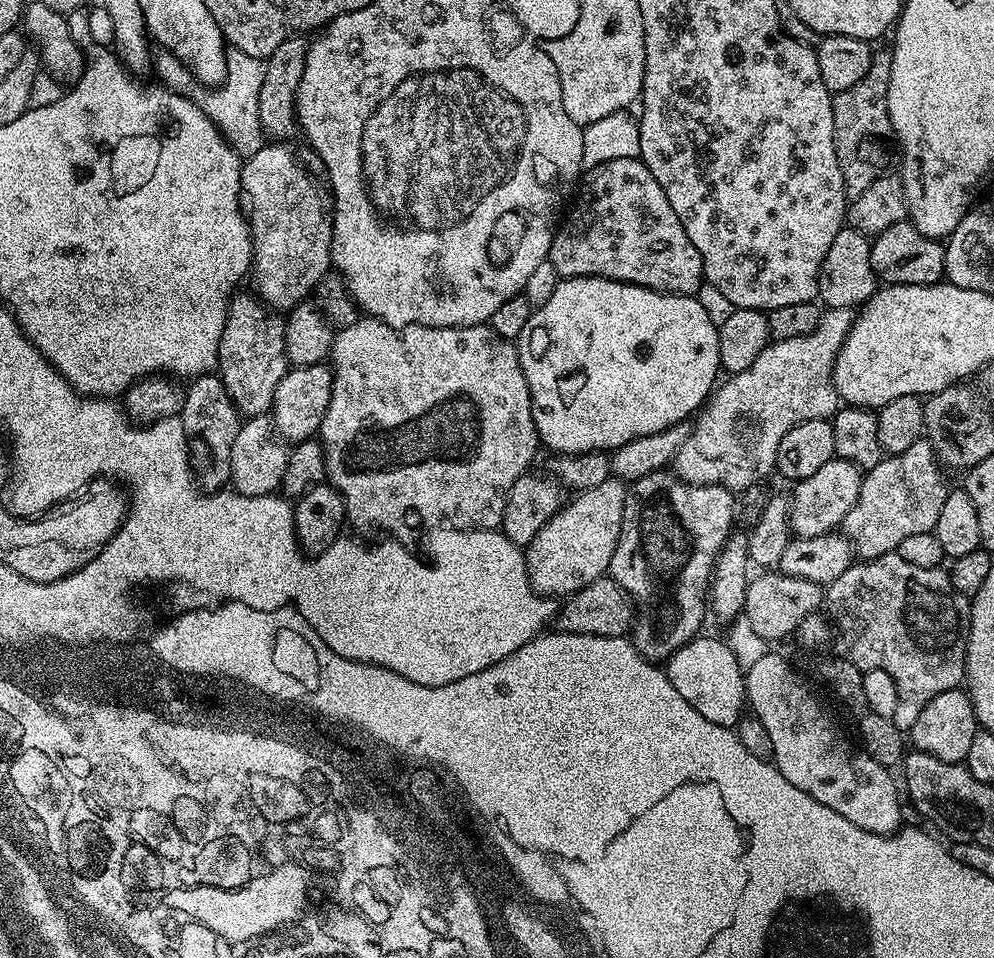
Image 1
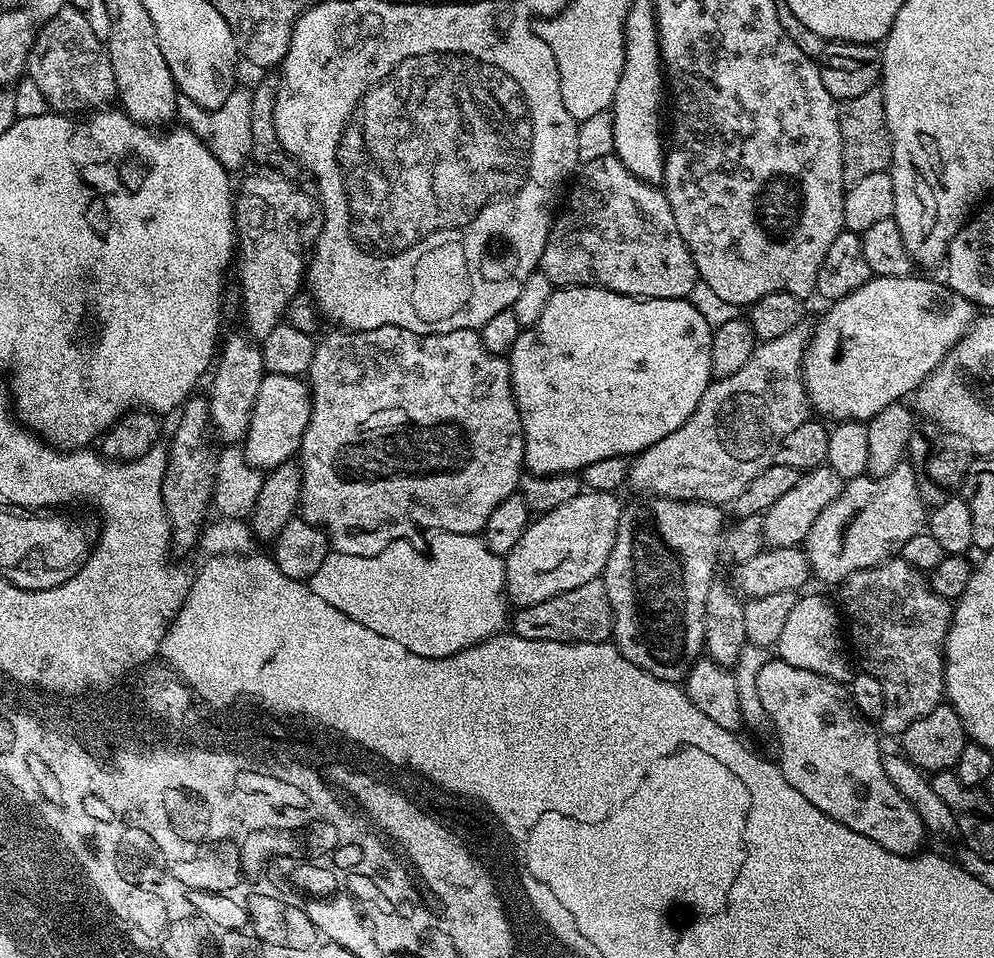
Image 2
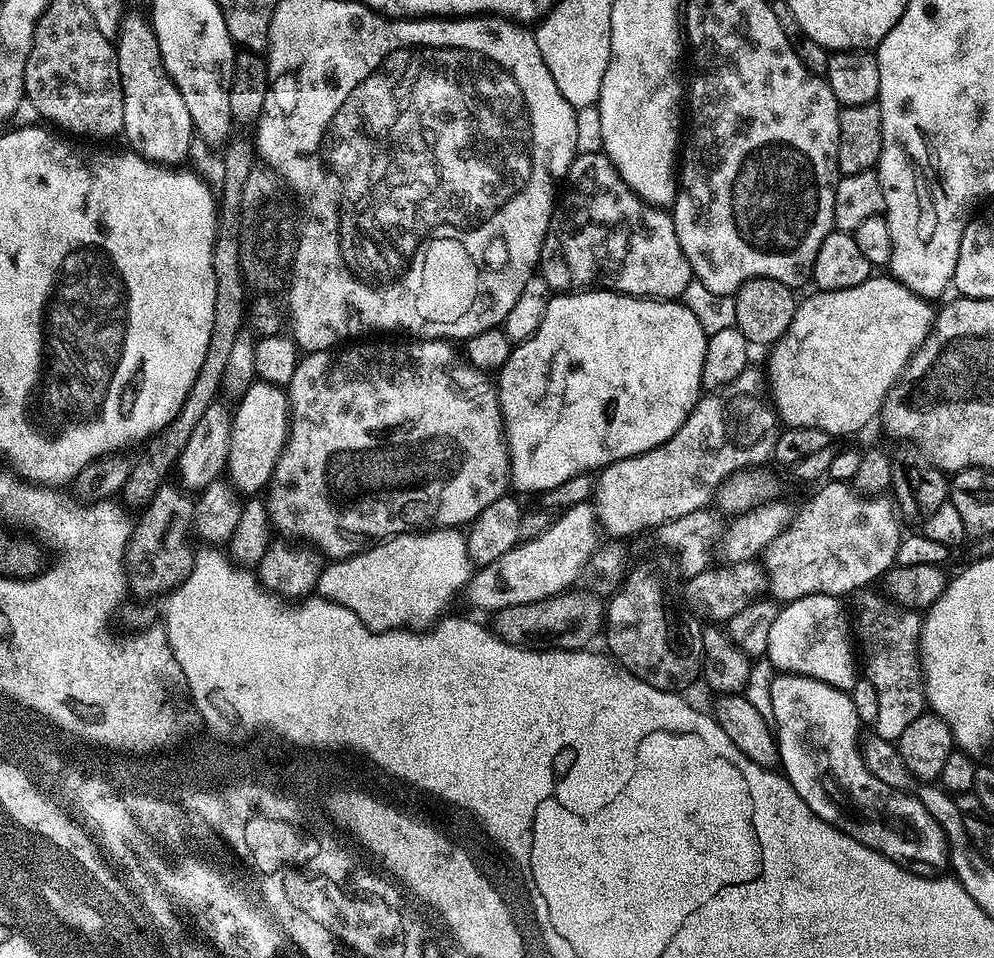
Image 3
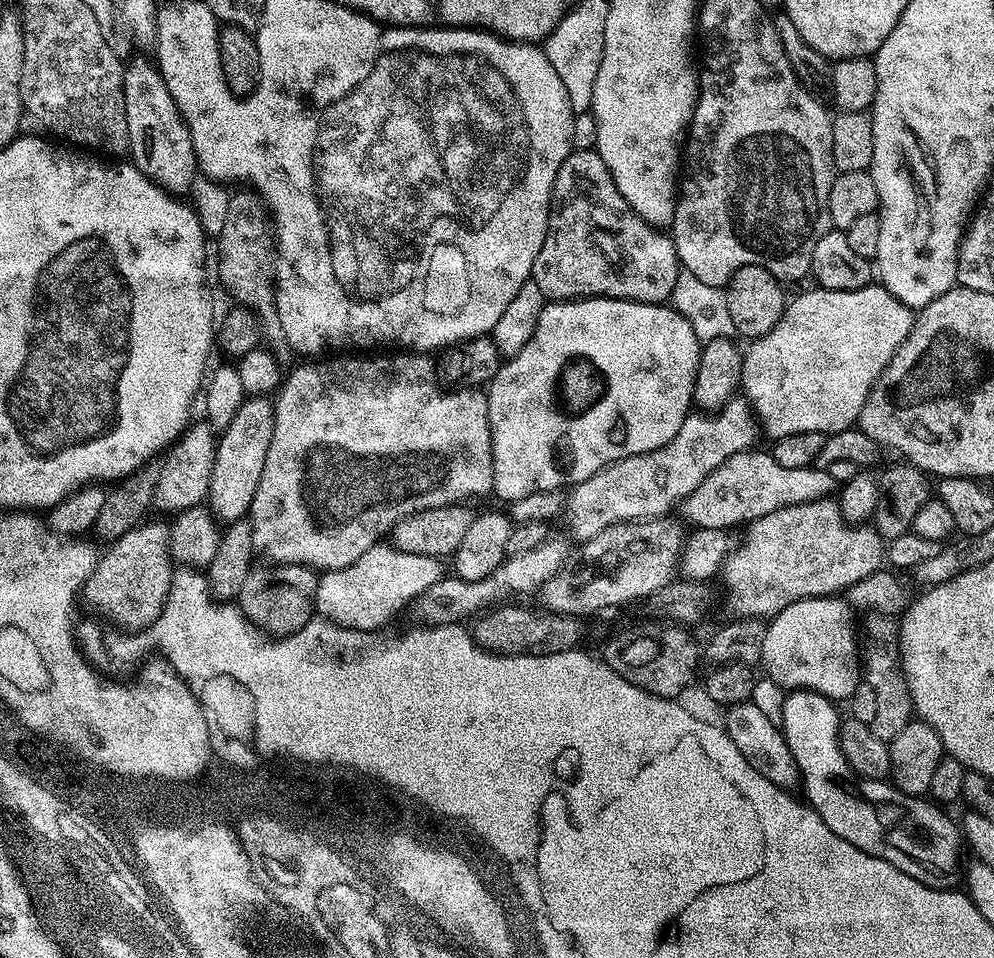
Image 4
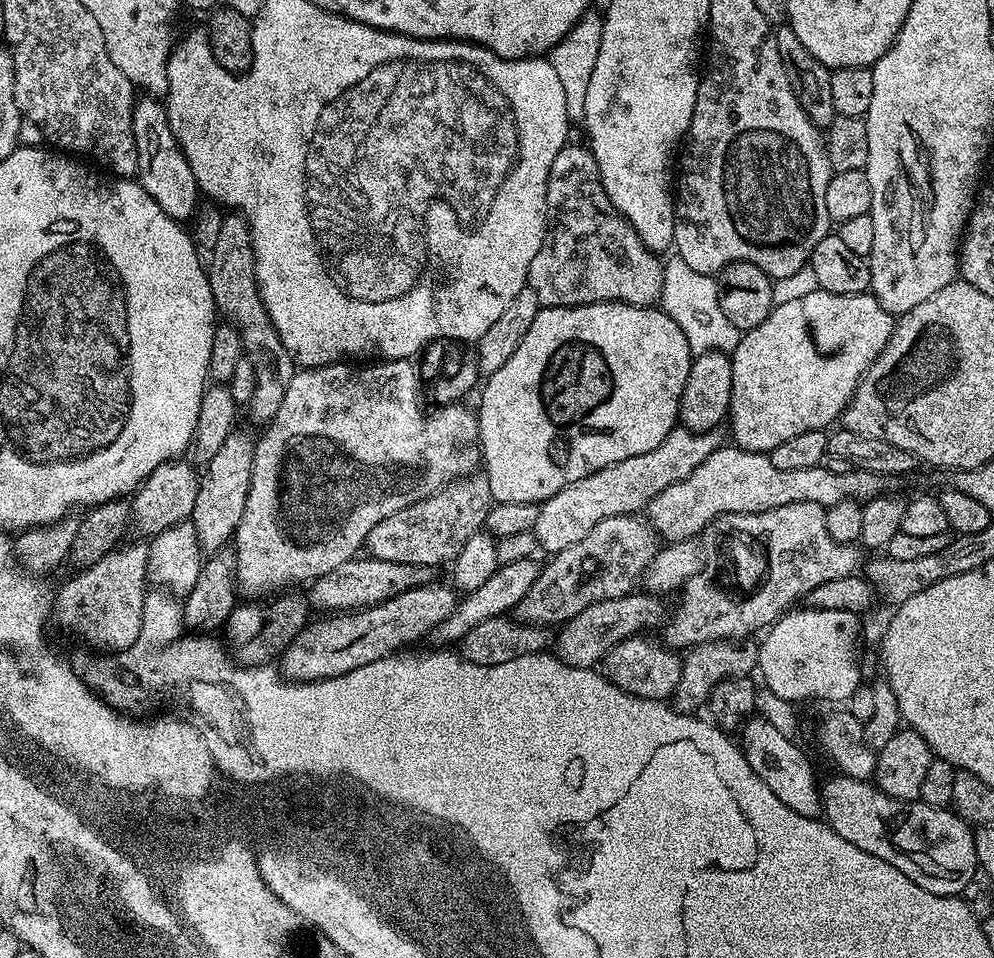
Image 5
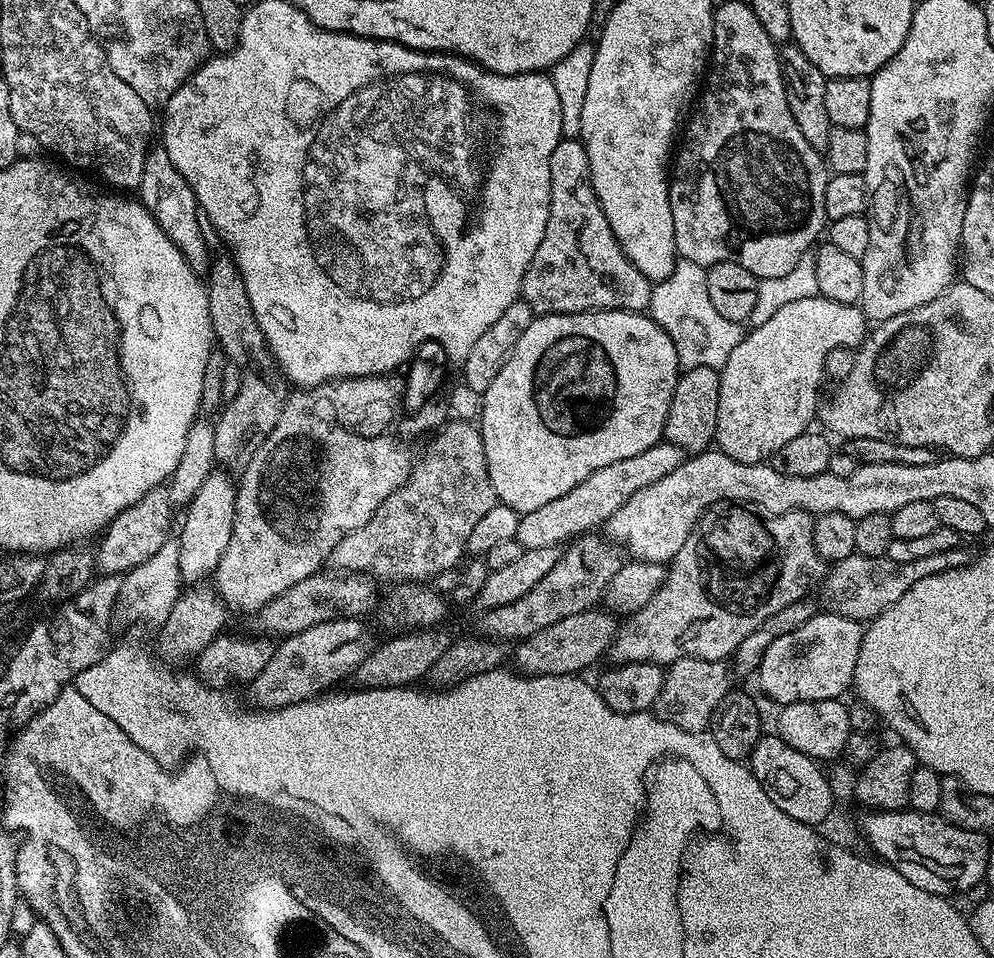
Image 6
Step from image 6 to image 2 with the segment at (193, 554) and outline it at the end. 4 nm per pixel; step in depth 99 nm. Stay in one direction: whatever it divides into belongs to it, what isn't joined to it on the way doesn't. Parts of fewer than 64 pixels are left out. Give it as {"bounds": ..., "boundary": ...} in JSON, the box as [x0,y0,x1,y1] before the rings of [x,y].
{"bounds":[242,373,312,470],"boundary":[[[267,373],[258,386],[258,398],[254,398],[254,410],[250,414],[250,426],[242,441],[246,462],[259,470],[271,470],[300,451],[302,434],[310,422],[312,397],[308,385],[299,376]]]}

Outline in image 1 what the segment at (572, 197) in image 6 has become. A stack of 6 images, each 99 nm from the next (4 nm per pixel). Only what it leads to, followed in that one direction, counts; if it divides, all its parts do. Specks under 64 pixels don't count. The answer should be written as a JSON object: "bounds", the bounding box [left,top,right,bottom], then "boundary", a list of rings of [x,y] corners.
{"bounds":[547,158,705,296],"boundary":[[[614,158],[614,162],[602,162],[602,166],[594,166],[587,169],[578,181],[578,187],[574,192],[574,199],[571,201],[572,209],[568,212],[568,221],[561,223],[556,230],[556,236],[548,251],[547,260],[558,270],[561,278],[570,276],[601,276],[607,280],[621,280],[624,284],[637,284],[643,288],[649,288],[655,292],[667,292],[669,296],[696,296],[699,293],[700,285],[705,283],[704,263],[690,238],[686,238],[686,230],[682,230],[682,222],[678,222],[678,214],[674,214],[674,206],[670,206],[670,198],[658,186],[658,178],[650,174],[650,170],[639,158]]]}

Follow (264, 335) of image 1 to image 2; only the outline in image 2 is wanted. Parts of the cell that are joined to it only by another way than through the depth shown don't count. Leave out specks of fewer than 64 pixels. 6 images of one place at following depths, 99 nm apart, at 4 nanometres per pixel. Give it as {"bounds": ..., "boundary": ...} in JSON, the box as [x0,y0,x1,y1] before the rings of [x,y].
{"bounds":[206,334,266,445],"boundary":[[[244,334],[226,340],[219,349],[214,371],[211,373],[212,385],[209,386],[208,392],[206,391],[208,416],[215,435],[217,432],[224,439],[225,445],[239,445],[248,432],[254,398],[258,398],[258,386],[262,386],[262,378],[266,373],[257,341]]]}

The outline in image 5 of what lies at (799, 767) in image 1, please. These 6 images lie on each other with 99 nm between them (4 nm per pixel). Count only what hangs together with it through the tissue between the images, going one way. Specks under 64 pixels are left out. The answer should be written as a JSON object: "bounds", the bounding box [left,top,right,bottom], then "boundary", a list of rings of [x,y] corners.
{"bounds":[822,774,978,896],"boundary":[[[835,774],[822,784],[822,816],[846,842],[890,862],[902,870],[910,882],[930,890],[930,894],[954,896],[978,872],[976,837],[973,829],[948,808],[931,808],[919,802],[895,800],[877,788],[875,783]]]}

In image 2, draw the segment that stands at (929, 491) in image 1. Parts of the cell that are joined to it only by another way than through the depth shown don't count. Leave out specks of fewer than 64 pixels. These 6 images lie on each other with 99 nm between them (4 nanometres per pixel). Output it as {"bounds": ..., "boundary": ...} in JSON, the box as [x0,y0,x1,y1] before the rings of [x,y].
{"bounds":[802,462,926,586],"boundary":[[[905,462],[885,476],[871,477],[865,474],[847,481],[841,487],[838,498],[834,498],[834,502],[830,502],[830,506],[818,514],[818,522],[810,526],[810,534],[804,539],[802,547],[811,575],[836,586],[858,570],[873,568],[893,559],[909,538],[914,538],[914,534],[925,531],[925,528],[926,505],[918,490],[916,469],[911,463]]]}

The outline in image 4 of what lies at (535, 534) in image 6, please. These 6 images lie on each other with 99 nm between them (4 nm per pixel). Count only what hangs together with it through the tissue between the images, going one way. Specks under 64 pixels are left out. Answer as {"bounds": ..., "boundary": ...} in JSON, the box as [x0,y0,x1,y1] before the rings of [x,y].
{"bounds":[566,394,761,541],"boundary":[[[740,394],[733,395],[721,408],[715,409],[714,414],[688,415],[678,434],[674,434],[666,446],[622,458],[571,489],[566,512],[569,517],[572,515],[577,541],[594,538],[615,524],[667,517],[671,513],[668,511],[675,504],[676,507],[683,505],[718,466],[734,458],[734,454],[755,449],[756,435],[761,432],[752,405]]]}

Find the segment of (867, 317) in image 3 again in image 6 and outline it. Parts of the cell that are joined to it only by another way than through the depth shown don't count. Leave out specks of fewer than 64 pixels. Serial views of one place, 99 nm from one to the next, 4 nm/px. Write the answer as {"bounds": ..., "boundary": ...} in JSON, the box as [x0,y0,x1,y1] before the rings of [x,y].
{"bounds":[715,295,869,464],"boundary":[[[817,295],[779,307],[762,325],[745,331],[738,346],[734,346],[730,358],[726,358],[724,367],[719,369],[715,447],[738,462],[762,464],[771,461],[774,453],[786,446],[786,442],[791,442],[793,438],[798,438],[798,434],[813,427],[822,403],[820,383],[824,380],[828,355],[835,348],[855,349],[863,344],[869,328],[869,321],[857,305],[830,302],[830,298]]]}

